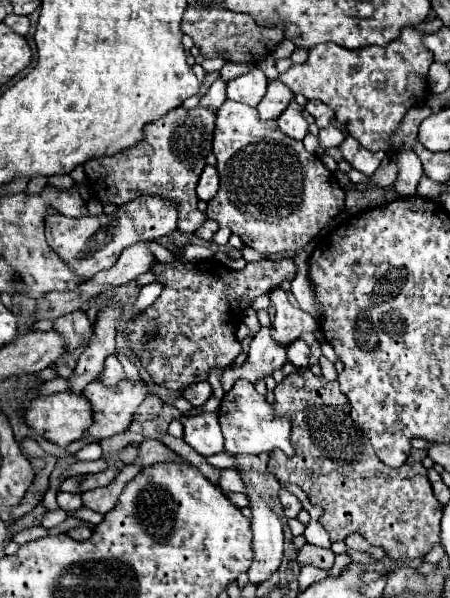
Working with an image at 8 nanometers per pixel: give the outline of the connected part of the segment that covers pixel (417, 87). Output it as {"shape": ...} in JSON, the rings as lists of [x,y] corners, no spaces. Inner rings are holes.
{"shape":[[[408,26],[408,28],[402,30],[402,34],[394,42],[390,42],[384,48],[368,46],[368,48],[362,48],[362,50],[346,50],[342,46],[336,46],[336,44],[318,44],[308,52],[308,62],[306,64],[294,64],[288,72],[280,74],[280,80],[294,94],[304,94],[306,98],[316,98],[316,100],[324,102],[326,106],[330,106],[336,114],[336,120],[340,124],[344,124],[348,134],[354,136],[366,150],[370,150],[370,152],[380,152],[382,150],[386,154],[392,154],[390,138],[398,130],[404,114],[412,106],[418,106],[420,102],[426,102],[426,94],[428,94],[426,78],[428,78],[428,68],[432,64],[432,54],[422,44],[422,36],[424,36],[424,32]],[[374,70],[386,70],[388,72],[388,82],[384,84],[382,90],[374,90],[374,84],[370,80],[370,74]]]}

